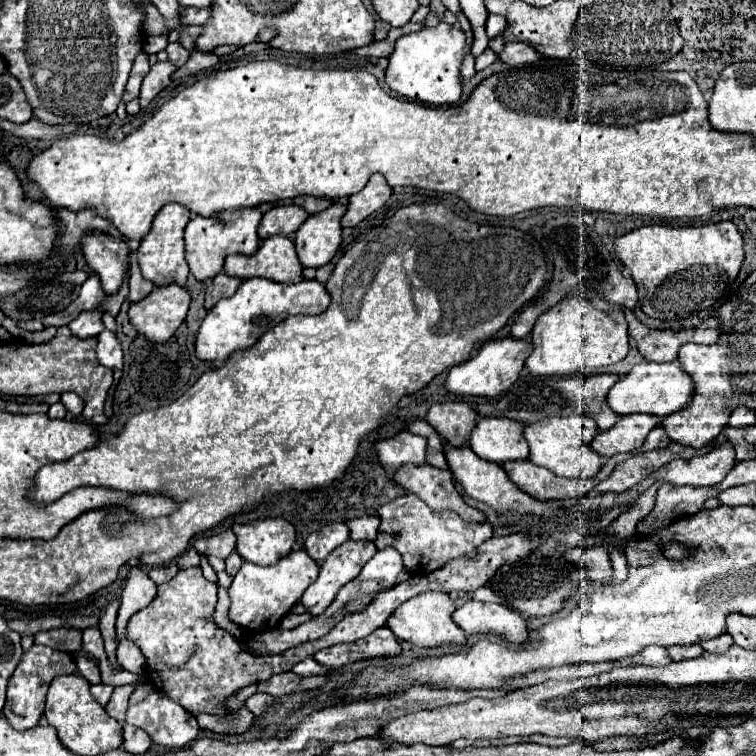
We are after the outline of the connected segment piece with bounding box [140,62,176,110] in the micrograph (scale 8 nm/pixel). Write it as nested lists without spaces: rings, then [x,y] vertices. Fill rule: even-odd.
[[[156,62],[150,68],[150,72],[146,74],[146,78],[142,82],[142,90],[140,90],[140,108],[142,110],[152,102],[152,98],[160,90],[164,90],[170,84],[170,76],[174,70],[176,70],[176,66],[170,62]]]

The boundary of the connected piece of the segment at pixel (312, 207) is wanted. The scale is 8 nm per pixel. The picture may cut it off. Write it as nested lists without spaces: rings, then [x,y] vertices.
[[[298,196],[298,198],[294,198],[294,204],[302,206],[302,208],[304,208],[308,214],[316,214],[316,212],[320,212],[320,210],[328,208],[332,202],[330,202],[330,200],[326,200],[326,198],[314,198],[314,196]]]

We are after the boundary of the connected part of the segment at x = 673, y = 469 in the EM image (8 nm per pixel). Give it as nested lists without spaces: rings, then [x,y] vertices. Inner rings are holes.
[[[726,440],[722,444],[716,444],[704,456],[696,456],[692,460],[672,460],[670,464],[648,476],[644,486],[650,486],[656,480],[664,480],[676,486],[716,486],[726,478],[734,464],[734,446]]]

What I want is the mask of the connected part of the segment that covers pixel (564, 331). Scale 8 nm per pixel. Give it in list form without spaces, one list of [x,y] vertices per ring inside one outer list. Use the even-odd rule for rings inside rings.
[[[580,293],[580,296],[568,294],[556,306],[546,310],[534,324],[532,342],[534,352],[526,360],[526,368],[530,370],[532,376],[552,376],[552,374],[566,376],[566,374],[580,374],[592,368],[604,368],[620,362],[630,350],[624,308],[604,301],[598,294],[592,299],[583,293]]]

